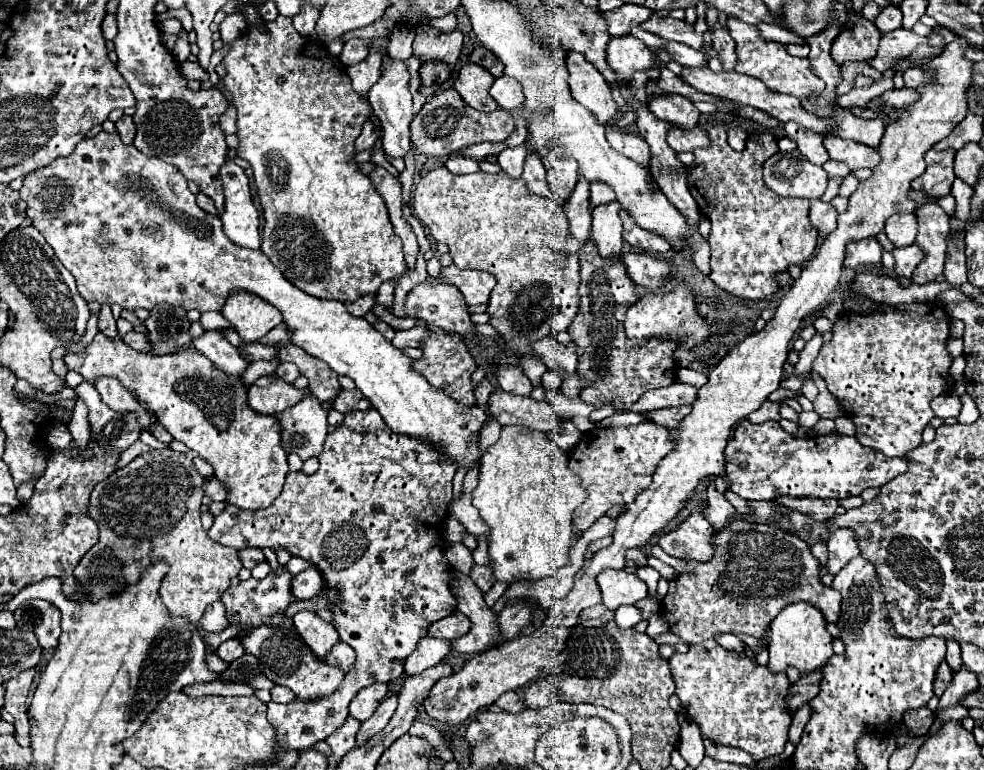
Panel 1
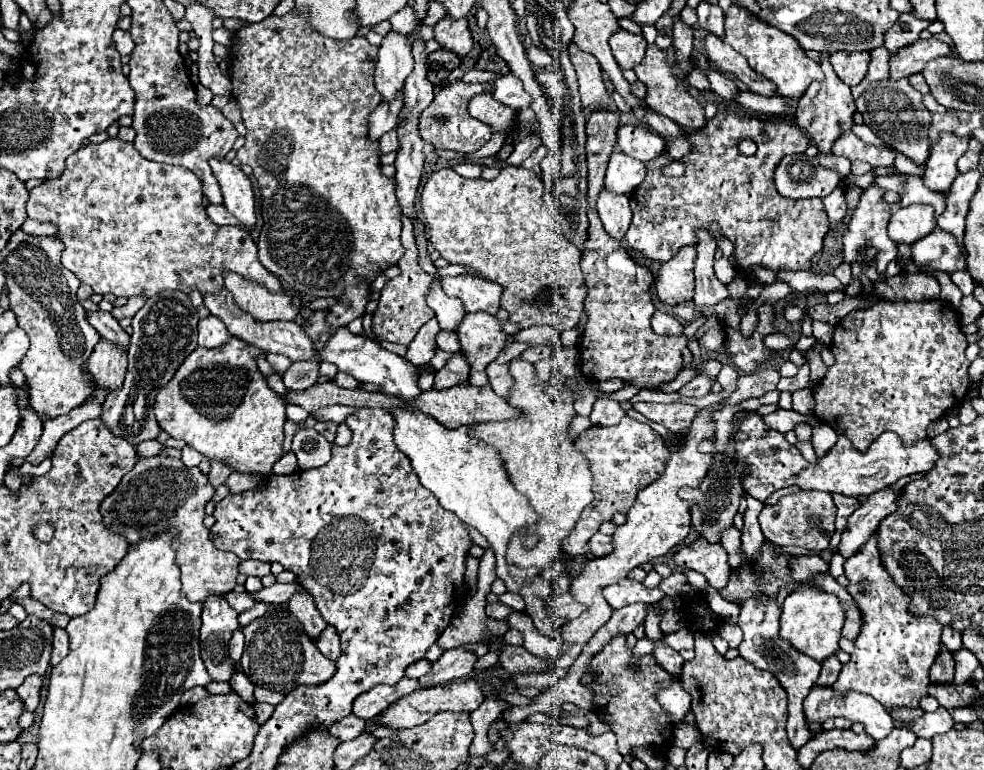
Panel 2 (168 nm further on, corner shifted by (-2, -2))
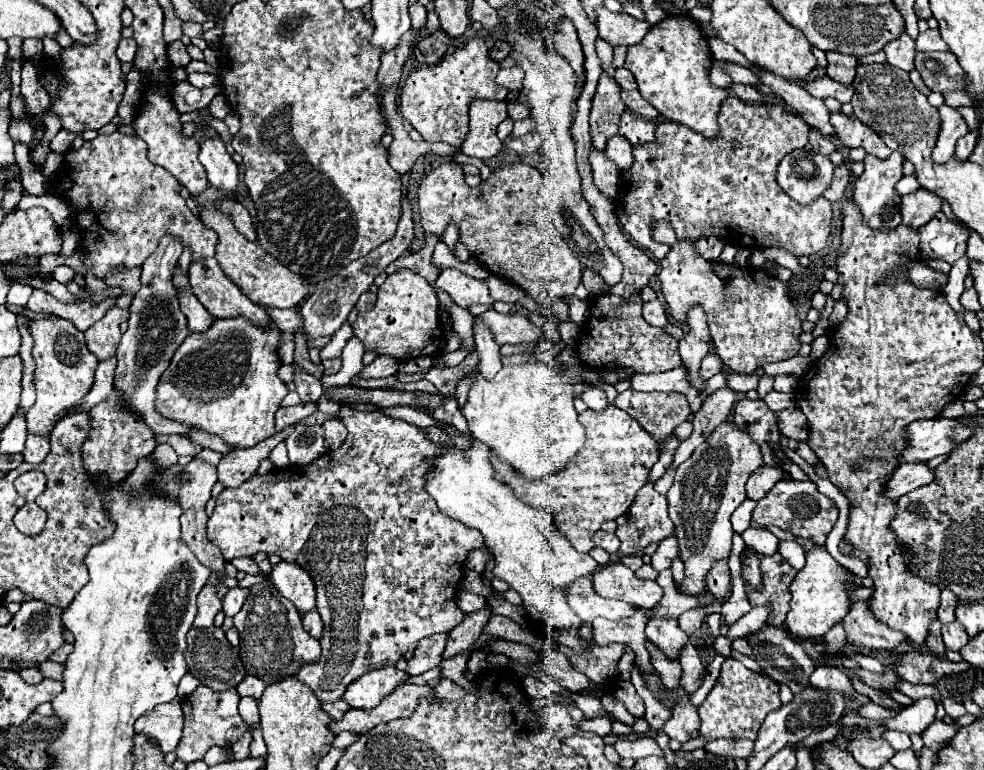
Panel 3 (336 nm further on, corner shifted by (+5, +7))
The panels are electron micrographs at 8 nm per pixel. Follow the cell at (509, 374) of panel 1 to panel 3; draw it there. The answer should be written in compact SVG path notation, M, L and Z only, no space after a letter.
M474 318L474 342L476 342L478 358L480 358L480 374L484 378L492 380L502 368L502 354L500 354L500 346L494 342L490 330L484 328L478 318Z

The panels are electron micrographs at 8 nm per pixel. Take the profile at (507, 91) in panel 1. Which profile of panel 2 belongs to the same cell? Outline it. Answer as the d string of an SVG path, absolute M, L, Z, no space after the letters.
M511 73L503 75L503 77L499 77L495 81L493 97L499 103L503 103L503 105L507 105L507 107L511 107L515 111L519 111L519 109L523 109L523 107L527 107L531 103L531 97L523 89L523 83L515 75L511 75Z

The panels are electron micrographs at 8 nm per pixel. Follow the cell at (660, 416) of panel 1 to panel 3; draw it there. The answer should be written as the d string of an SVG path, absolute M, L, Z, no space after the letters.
M626 390L616 396L614 404L628 412L638 424L642 424L642 428L646 428L646 432L650 432L658 442L670 436L674 428L682 424L690 414L686 396L678 392L648 394Z

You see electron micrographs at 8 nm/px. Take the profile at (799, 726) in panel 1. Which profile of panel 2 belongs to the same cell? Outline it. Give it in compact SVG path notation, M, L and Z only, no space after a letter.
M815 685L811 689L811 693L807 695L807 699L803 701L803 709L805 709L805 717L809 721L827 721L829 717L845 717L849 721L857 721L865 727L865 731L873 737L873 739L883 739L891 729L893 729L893 719L891 715L885 711L885 707L875 701L871 695L863 695L863 693L845 693L845 695L839 695L835 693L831 687L821 687L821 685Z

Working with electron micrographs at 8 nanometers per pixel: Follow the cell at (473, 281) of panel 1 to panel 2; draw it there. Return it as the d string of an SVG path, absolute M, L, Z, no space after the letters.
M459 275L459 277L443 277L441 287L449 297L461 299L469 313L487 311L495 315L499 311L499 299L503 287L497 283L471 275Z

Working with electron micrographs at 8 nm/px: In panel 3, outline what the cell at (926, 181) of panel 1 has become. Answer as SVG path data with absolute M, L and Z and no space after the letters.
M946 104L940 106L938 110L940 110L940 132L938 132L936 146L932 150L932 162L946 164L954 156L956 140L968 132L968 126L964 118L958 114L958 110Z

